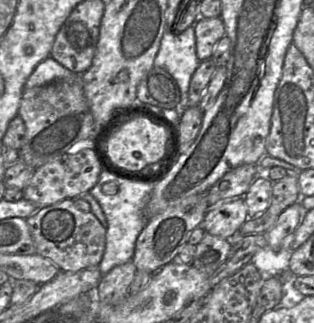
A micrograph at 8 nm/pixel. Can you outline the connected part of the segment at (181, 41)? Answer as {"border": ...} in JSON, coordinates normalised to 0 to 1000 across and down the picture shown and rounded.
{"border":[[[621,80],[599,84],[573,105],[529,93],[490,183],[490,204],[538,223],[570,266],[576,303],[557,337],[570,365],[599,331],[605,251],[634,198],[637,186],[624,167]]]}

